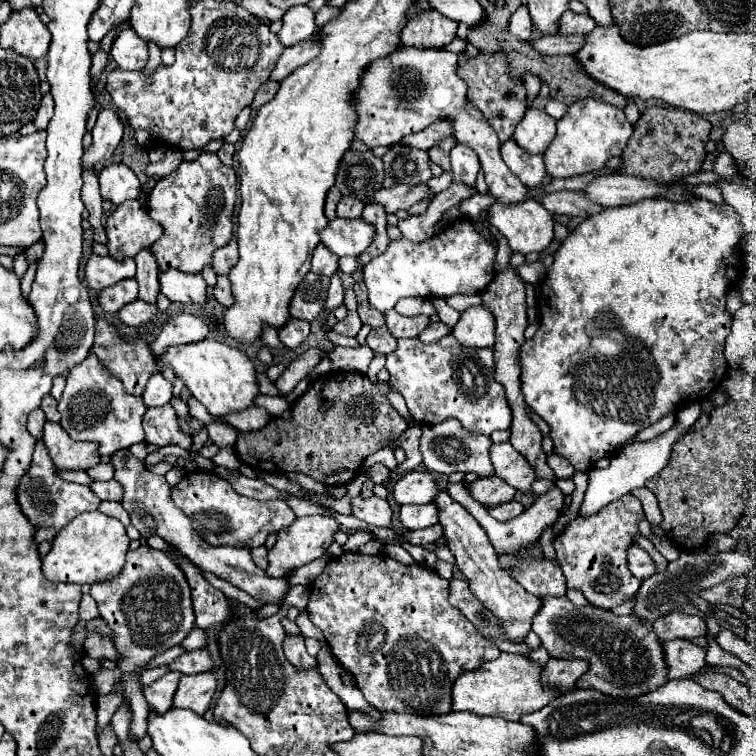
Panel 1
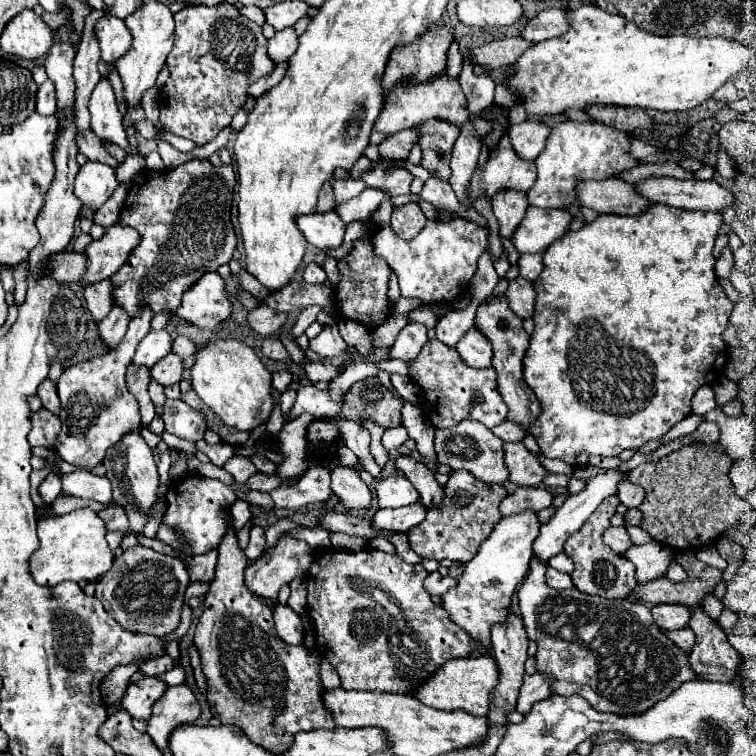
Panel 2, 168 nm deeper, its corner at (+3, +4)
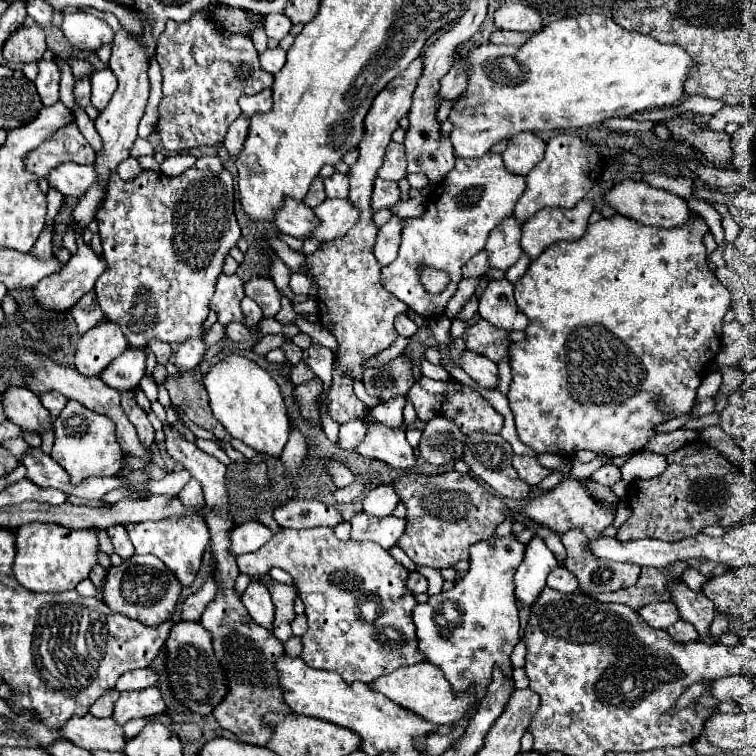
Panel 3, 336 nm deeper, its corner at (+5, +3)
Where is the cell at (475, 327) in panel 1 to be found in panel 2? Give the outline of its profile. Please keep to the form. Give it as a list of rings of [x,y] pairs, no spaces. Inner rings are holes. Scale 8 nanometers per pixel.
[[[474,326],[456,344],[456,352],[462,356],[462,362],[470,368],[490,368],[492,360],[490,342],[480,332],[474,332]]]

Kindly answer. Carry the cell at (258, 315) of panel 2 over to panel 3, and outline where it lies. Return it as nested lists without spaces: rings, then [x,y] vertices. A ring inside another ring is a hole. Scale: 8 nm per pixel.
[[[220,275],[216,281],[214,297],[210,299],[210,309],[218,315],[218,323],[222,327],[228,327],[230,323],[244,321],[244,313],[240,307],[245,296],[244,283],[238,275]]]

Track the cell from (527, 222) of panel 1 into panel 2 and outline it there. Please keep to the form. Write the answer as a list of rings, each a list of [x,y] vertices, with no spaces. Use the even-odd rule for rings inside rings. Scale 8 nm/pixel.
[[[528,208],[526,218],[512,236],[512,244],[520,254],[544,252],[554,240],[558,240],[568,232],[572,218],[574,216],[568,210]]]

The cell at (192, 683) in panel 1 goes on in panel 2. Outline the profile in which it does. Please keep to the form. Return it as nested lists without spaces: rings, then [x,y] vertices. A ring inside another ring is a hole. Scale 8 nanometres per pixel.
[[[186,684],[172,686],[154,704],[146,734],[162,752],[166,752],[170,734],[182,724],[192,724],[198,716],[200,716],[200,706],[196,702],[194,692]]]

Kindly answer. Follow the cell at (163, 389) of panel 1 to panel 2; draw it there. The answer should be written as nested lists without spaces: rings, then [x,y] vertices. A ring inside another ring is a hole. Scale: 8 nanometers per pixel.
[[[168,354],[158,364],[154,364],[154,368],[150,370],[152,378],[156,382],[160,382],[162,386],[170,386],[170,384],[180,382],[182,372],[184,372],[184,360],[178,354]]]

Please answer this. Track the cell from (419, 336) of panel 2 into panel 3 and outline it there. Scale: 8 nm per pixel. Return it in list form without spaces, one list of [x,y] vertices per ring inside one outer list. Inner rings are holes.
[[[398,315],[396,317],[396,321],[394,321],[394,325],[396,325],[396,331],[398,331],[398,335],[402,335],[402,337],[414,337],[416,335],[416,331],[418,331],[418,327],[416,327],[416,323],[408,317],[408,315]]]

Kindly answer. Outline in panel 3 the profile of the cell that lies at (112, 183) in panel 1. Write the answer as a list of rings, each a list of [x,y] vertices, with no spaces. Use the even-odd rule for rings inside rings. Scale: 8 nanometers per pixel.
[[[64,163],[50,171],[48,183],[56,187],[62,195],[80,199],[96,183],[96,169],[94,165]]]

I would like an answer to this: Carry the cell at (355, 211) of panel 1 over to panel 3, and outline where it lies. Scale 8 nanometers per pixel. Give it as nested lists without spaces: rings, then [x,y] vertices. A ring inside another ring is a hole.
[[[334,173],[332,177],[324,179],[324,187],[328,197],[348,197],[348,177],[342,173]]]

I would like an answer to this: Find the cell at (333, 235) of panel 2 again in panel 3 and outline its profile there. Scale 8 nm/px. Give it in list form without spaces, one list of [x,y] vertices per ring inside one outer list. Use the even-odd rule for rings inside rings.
[[[286,199],[286,205],[280,209],[280,213],[276,213],[274,223],[282,233],[296,237],[300,241],[306,241],[308,237],[312,237],[312,231],[316,229],[320,219],[314,215],[310,207],[298,201]]]

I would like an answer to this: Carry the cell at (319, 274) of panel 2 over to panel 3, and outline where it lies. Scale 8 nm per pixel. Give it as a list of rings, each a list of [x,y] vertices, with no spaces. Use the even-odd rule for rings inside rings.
[[[292,273],[292,279],[290,279],[290,287],[296,295],[308,295],[308,289],[310,289],[310,279],[302,273]]]

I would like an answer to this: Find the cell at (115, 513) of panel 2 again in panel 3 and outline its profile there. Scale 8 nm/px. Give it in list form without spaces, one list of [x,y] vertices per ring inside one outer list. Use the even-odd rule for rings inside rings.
[[[112,525],[106,529],[108,537],[112,539],[112,545],[114,545],[114,551],[122,557],[122,559],[128,559],[134,555],[134,549],[132,549],[132,543],[128,539],[128,531],[124,525]]]

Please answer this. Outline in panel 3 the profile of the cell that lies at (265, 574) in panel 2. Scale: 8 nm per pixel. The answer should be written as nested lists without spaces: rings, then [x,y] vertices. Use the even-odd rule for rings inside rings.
[[[250,581],[250,585],[242,593],[242,603],[258,625],[272,629],[274,605],[272,605],[272,595],[268,593],[268,585],[260,585],[260,581]]]

